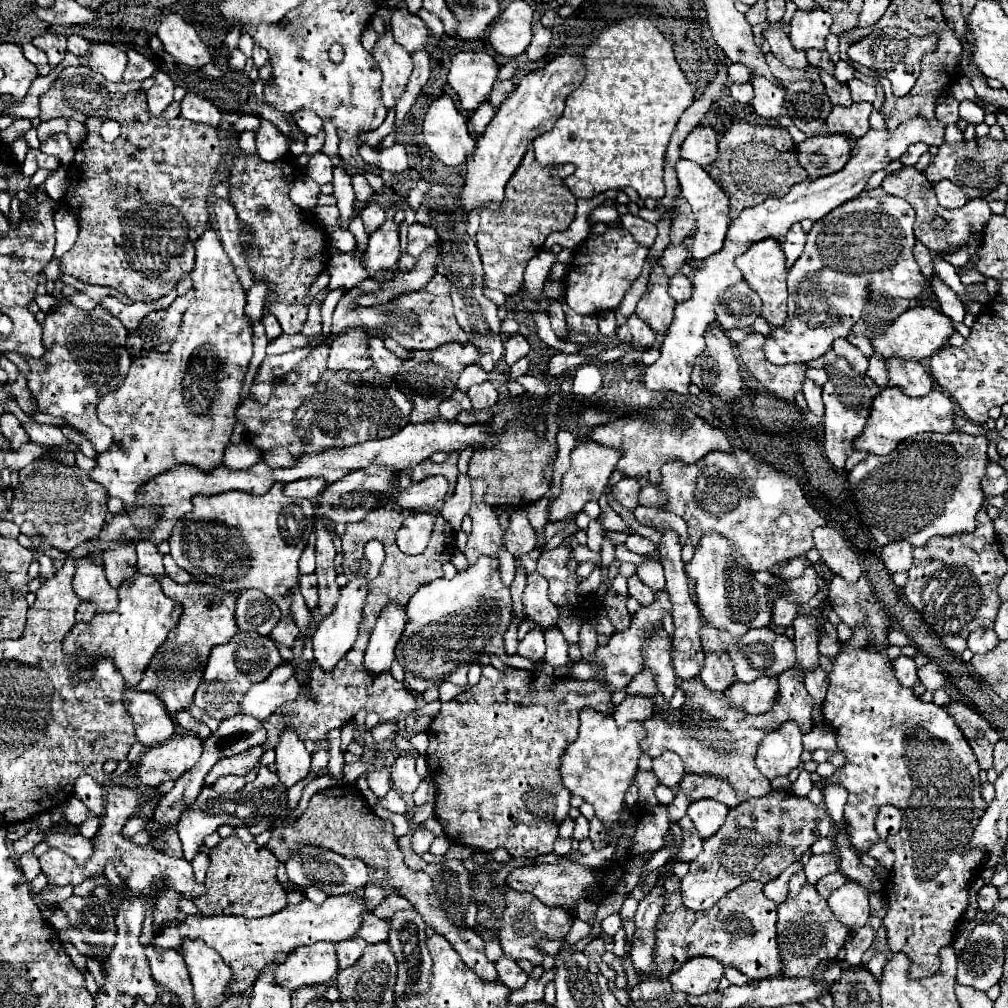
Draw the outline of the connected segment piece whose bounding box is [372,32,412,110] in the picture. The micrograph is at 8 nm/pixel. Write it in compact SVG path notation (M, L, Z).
M388 32L376 42L372 56L376 56L376 62L384 74L382 102L388 110L392 110L406 90L408 78L412 74L412 58L408 52L404 52L404 48L400 48L400 44L392 40L392 34Z

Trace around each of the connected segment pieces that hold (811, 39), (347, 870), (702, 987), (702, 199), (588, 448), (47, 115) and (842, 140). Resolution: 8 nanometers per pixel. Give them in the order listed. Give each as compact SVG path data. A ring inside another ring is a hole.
M816 8L814 12L798 10L790 22L790 40L796 50L824 50L826 48L826 36L830 34L832 16Z
M304 846L300 848L300 852L286 862L286 870L288 870L288 878L292 880L294 886L298 888L306 888L306 886L316 886L320 890L324 890L328 896L336 896L342 892L354 892L356 888L366 886L372 880L372 870L358 858L344 858L336 852L324 850L324 848L312 848L312 846Z
M696 956L686 960L672 976L668 978L674 992L684 992L684 994L706 994L714 992L720 984L722 978L722 964L718 960L706 958L706 956Z
M682 158L676 164L676 172L678 172L682 196L688 200L688 204L692 206L692 212L696 216L696 234L694 234L694 240L692 240L692 256L696 260L706 260L708 256L720 252L722 244L726 240L726 232L728 232L728 226L732 222L728 196L722 190L722 186L700 164L696 164L692 160Z
M588 440L588 442L580 442L572 450L570 460L572 460L572 466L562 478L562 494L552 504L552 512L550 512L552 522L564 520L570 514L580 512L588 500L598 500L604 494L608 480L610 480L610 474L614 472L616 462L620 460L620 452L616 448L608 448L608 446L602 446L594 440Z
M78 66L76 70L66 68L60 72L54 86L46 94L40 96L40 120L46 122L52 118L68 118L68 120L76 120L76 122L86 122L88 118L100 116L110 106L118 104L130 90L140 90L138 82L114 84L108 80L100 80L100 74L88 66Z
M818 134L798 144L798 162L810 180L838 172L848 162L848 156L848 140L842 134Z

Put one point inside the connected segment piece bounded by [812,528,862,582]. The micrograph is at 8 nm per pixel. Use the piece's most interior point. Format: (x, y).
(837, 554)

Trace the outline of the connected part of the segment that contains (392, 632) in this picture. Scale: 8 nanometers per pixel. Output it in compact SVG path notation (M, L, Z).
M388 602L378 616L370 644L364 654L364 668L370 674L390 670L394 662L394 648L406 626L406 606L400 602Z

